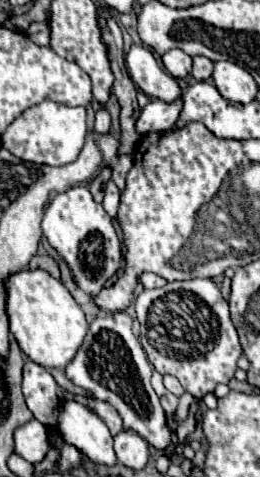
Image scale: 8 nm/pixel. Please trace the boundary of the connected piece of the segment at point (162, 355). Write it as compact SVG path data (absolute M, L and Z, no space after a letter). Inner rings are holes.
M191 279L191 281L173 281L161 289L143 289L135 301L137 319L141 323L141 345L151 361L151 365L161 375L173 375L179 379L183 389L195 399L201 399L205 393L213 391L219 383L229 383L237 369L237 359L241 357L241 345L237 331L229 319L229 305L223 299L219 287L211 279Z

